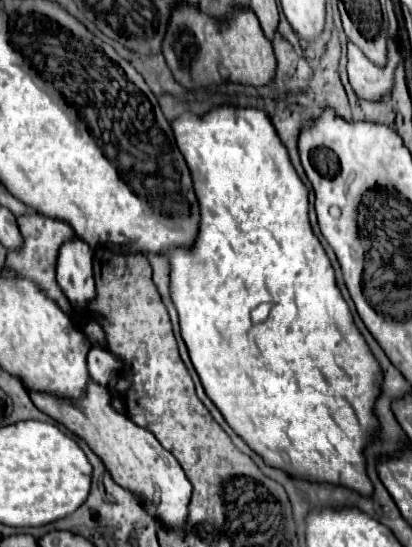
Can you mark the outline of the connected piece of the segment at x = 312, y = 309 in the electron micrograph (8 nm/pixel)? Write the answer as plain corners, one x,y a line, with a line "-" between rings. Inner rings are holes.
224,104
224,106
216,106
216,108
208,110
202,116
194,114
194,112
184,112
172,120
172,130
174,130
176,146
182,152
186,166
192,174
194,194
200,204
200,226
198,226
196,240
190,246
174,246
168,250
170,298
178,312
182,340
188,346
190,360
194,364
194,370
200,376
200,382
202,382
208,398
222,412
222,416
226,418
230,428
238,436
242,436
246,440
246,444
254,452
258,452
264,458
264,462
268,462
268,466
286,470
288,474
304,478
304,480
342,484
360,494
372,494
372,484
366,476
362,450
378,426
378,422
372,414
372,406
380,392
380,366
378,366
376,358
372,356
364,336
356,328
352,314
348,310
348,304
344,302
340,290
336,288
334,268
332,268
320,240
312,234
312,228
308,222
308,190
302,184
300,176
296,174
294,166
290,164
288,152
282,146
276,130
270,122
268,112
258,110
258,108
240,108
240,106
-
262,302
272,304
270,316
262,324
252,324
250,312

